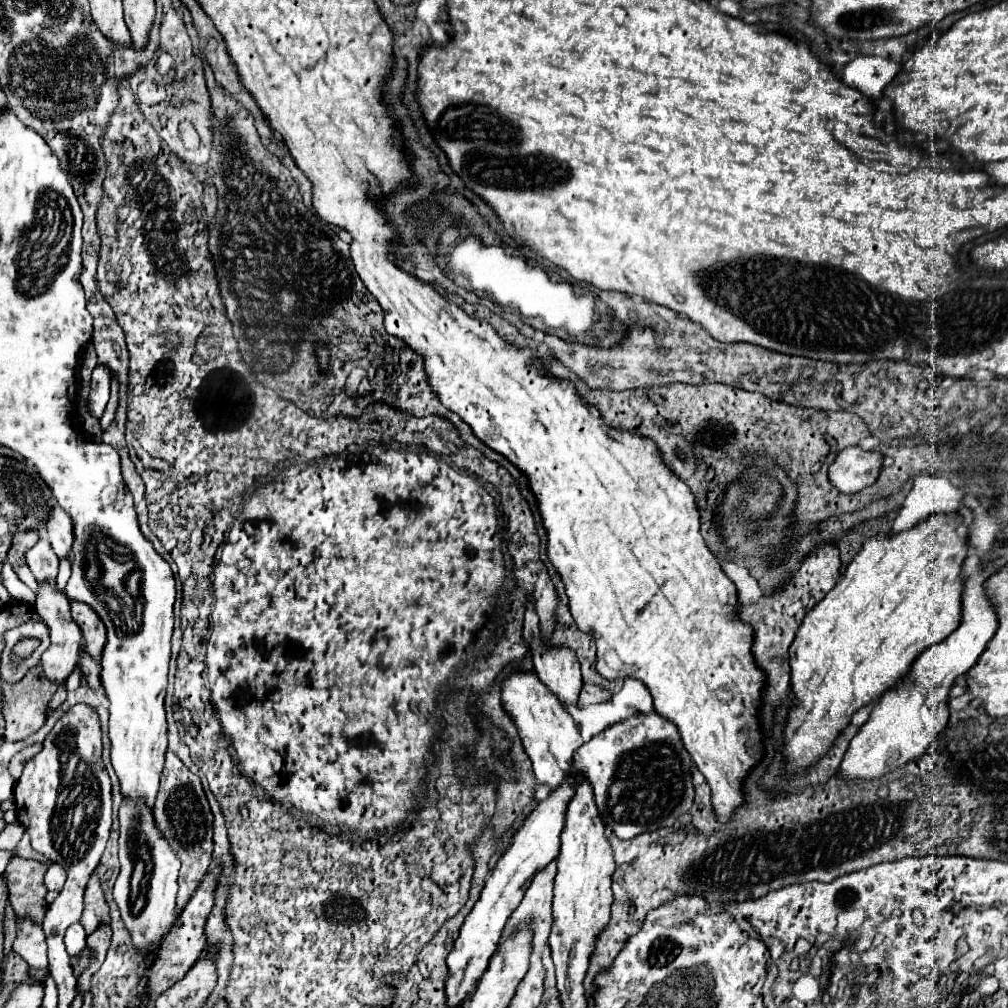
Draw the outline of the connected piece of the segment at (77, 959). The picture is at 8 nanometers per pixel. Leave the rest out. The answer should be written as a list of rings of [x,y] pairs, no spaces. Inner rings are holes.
[[[89,945],[81,951],[81,955],[71,957],[71,965],[73,965],[73,973],[75,973],[75,977],[79,977],[79,973],[83,973],[83,971],[91,965],[91,961],[93,961],[93,951],[91,951]]]

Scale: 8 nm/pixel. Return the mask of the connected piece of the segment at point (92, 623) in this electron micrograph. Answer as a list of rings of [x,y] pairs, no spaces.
[[[73,601],[71,605],[71,613],[73,613],[73,619],[75,623],[81,627],[83,631],[83,637],[85,637],[85,651],[101,661],[101,655],[103,655],[103,647],[107,643],[107,629],[103,625],[103,621],[99,619],[99,615],[85,603],[77,603]]]

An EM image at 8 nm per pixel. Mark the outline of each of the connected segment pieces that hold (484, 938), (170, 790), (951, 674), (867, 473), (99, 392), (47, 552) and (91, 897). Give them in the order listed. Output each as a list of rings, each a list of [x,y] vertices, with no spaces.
[[[563,785],[563,789],[551,793],[547,801],[541,801],[535,807],[535,811],[523,821],[517,835],[513,837],[513,845],[507,849],[507,853],[499,859],[497,867],[485,879],[481,897],[475,903],[473,911],[467,915],[461,933],[455,941],[455,947],[447,957],[449,979],[445,985],[445,993],[447,993],[447,1003],[451,1007],[457,1007],[463,999],[467,999],[473,993],[475,983],[481,979],[481,975],[489,965],[489,957],[497,949],[507,919],[517,909],[519,901],[527,891],[525,885],[533,879],[537,871],[547,867],[547,863],[551,863],[559,855],[559,847],[561,847],[559,835],[563,829],[563,805],[567,805],[567,797],[571,797],[571,785]]]
[[[167,751],[165,757],[165,769],[163,769],[163,781],[159,787],[159,797],[153,809],[155,827],[165,837],[169,847],[177,853],[181,859],[181,871],[179,871],[179,893],[177,893],[177,909],[175,915],[185,909],[185,905],[191,901],[193,893],[201,885],[203,877],[209,871],[211,857],[213,857],[213,813],[209,809],[201,779],[193,775],[183,761],[173,753]]]
[[[977,573],[967,581],[963,589],[961,625],[939,645],[931,645],[931,649],[925,649],[917,657],[907,677],[903,677],[903,681],[895,689],[887,691],[879,699],[867,723],[851,739],[849,749],[837,769],[837,777],[841,777],[843,781],[873,781],[877,777],[883,777],[885,773],[919,759],[945,729],[949,721],[947,695],[953,681],[977,663],[997,627],[993,605],[983,591],[985,579],[987,577],[983,573]]]
[[[859,447],[843,449],[829,467],[829,481],[847,495],[869,487],[881,469],[879,451],[863,451]]]
[[[99,363],[93,371],[93,379],[91,379],[91,393],[89,393],[89,405],[91,411],[95,413],[95,417],[103,415],[103,409],[107,405],[110,398],[110,381],[111,371],[107,365]]]
[[[39,539],[29,551],[27,551],[27,565],[37,581],[55,585],[59,559],[55,557],[51,545],[47,539]]]
[[[93,873],[85,887],[85,909],[81,923],[87,933],[93,933],[99,923],[109,923],[109,907],[103,899],[103,891],[99,885],[99,875]]]

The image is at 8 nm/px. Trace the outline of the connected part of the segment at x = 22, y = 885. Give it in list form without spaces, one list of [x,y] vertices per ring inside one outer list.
[[[15,857],[9,863],[5,873],[7,873],[9,901],[15,909],[17,923],[29,917],[33,923],[41,925],[49,907],[45,901],[47,887],[43,885],[45,871],[47,871],[47,865],[33,859]]]

